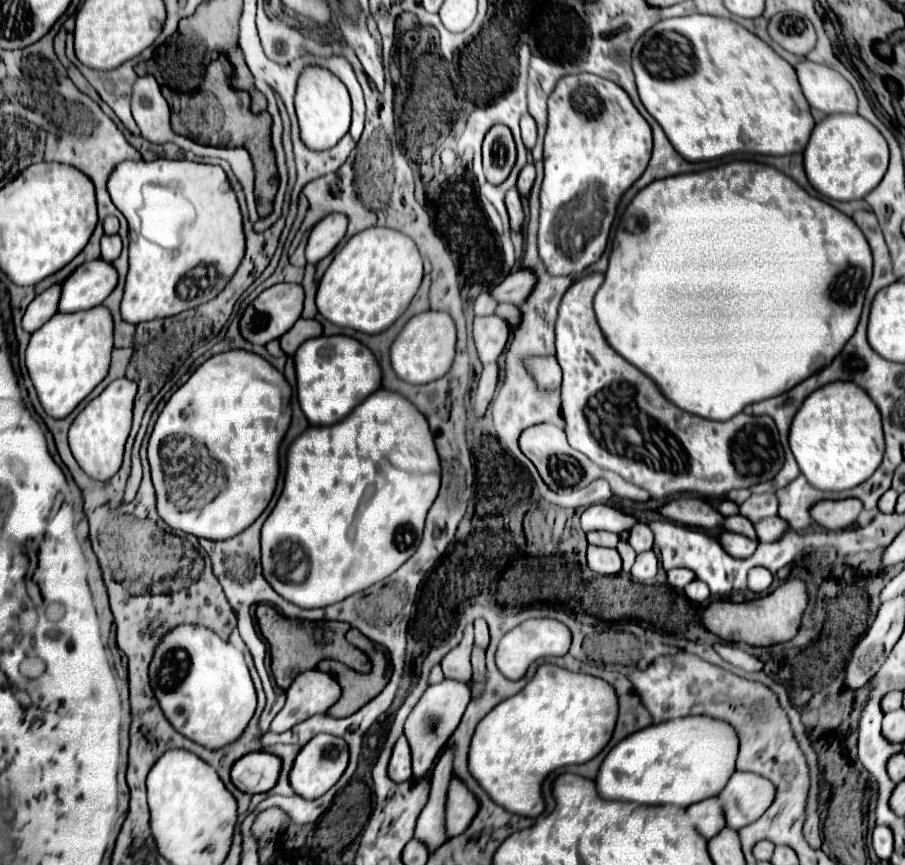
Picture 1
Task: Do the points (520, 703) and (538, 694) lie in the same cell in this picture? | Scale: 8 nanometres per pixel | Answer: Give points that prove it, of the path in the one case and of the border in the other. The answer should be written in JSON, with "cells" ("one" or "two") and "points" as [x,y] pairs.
{"cells":"one","points":[[529,703]]}

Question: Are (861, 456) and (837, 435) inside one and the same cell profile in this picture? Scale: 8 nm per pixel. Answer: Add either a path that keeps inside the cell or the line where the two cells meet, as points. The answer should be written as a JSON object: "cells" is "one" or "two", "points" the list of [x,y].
{"cells":"one","points":[[837,457]]}

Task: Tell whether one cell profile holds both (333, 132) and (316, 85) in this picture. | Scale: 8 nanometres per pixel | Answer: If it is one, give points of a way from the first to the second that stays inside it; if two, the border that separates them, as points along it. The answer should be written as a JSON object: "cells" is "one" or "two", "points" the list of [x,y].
{"cells":"one","points":[[324,109]]}

